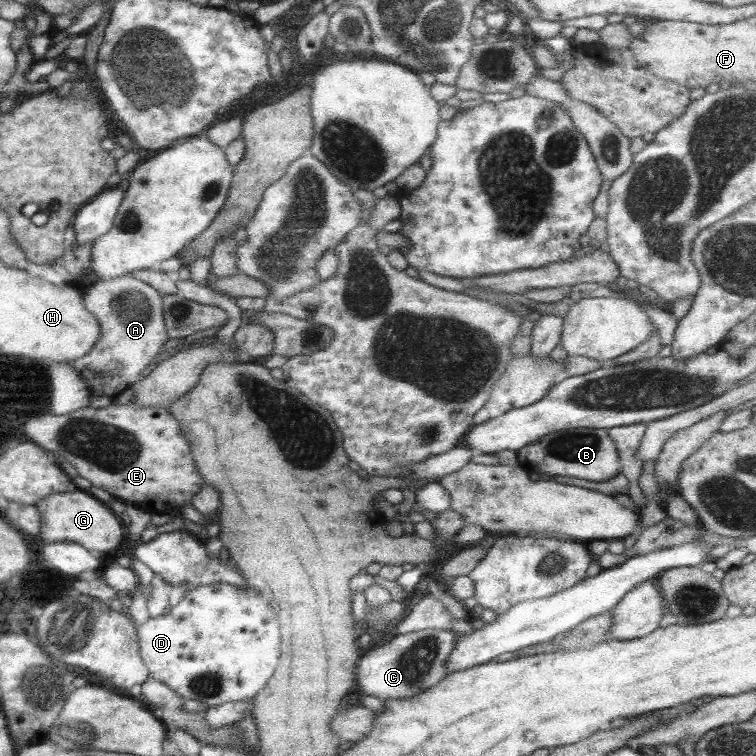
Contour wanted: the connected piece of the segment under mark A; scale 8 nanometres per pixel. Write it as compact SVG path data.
M123 275L106 281L96 280L91 288L85 292L82 299L83 309L95 318L98 325L97 343L87 352L87 356L81 356L81 360L69 362L67 367L75 371L85 384L85 388L91 392L92 396L113 396L127 389L137 381L137 376L144 368L147 368L155 360L155 356L170 344L166 335L164 319L162 316L162 297L148 284L143 284L141 280L133 276Z

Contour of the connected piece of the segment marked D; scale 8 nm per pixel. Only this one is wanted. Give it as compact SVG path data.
M209 584L209 586L196 587L185 591L181 600L170 607L168 612L161 614L161 616L155 616L153 619L148 618L136 628L135 634L139 645L139 656L147 667L147 676L167 685L169 689L181 697L181 700L203 701L207 708L223 703L236 703L237 701L251 699L252 696L257 694L257 691L263 688L265 681L273 674L279 660L280 629L275 611L269 606L269 602L264 595L248 587L239 589L227 584Z

